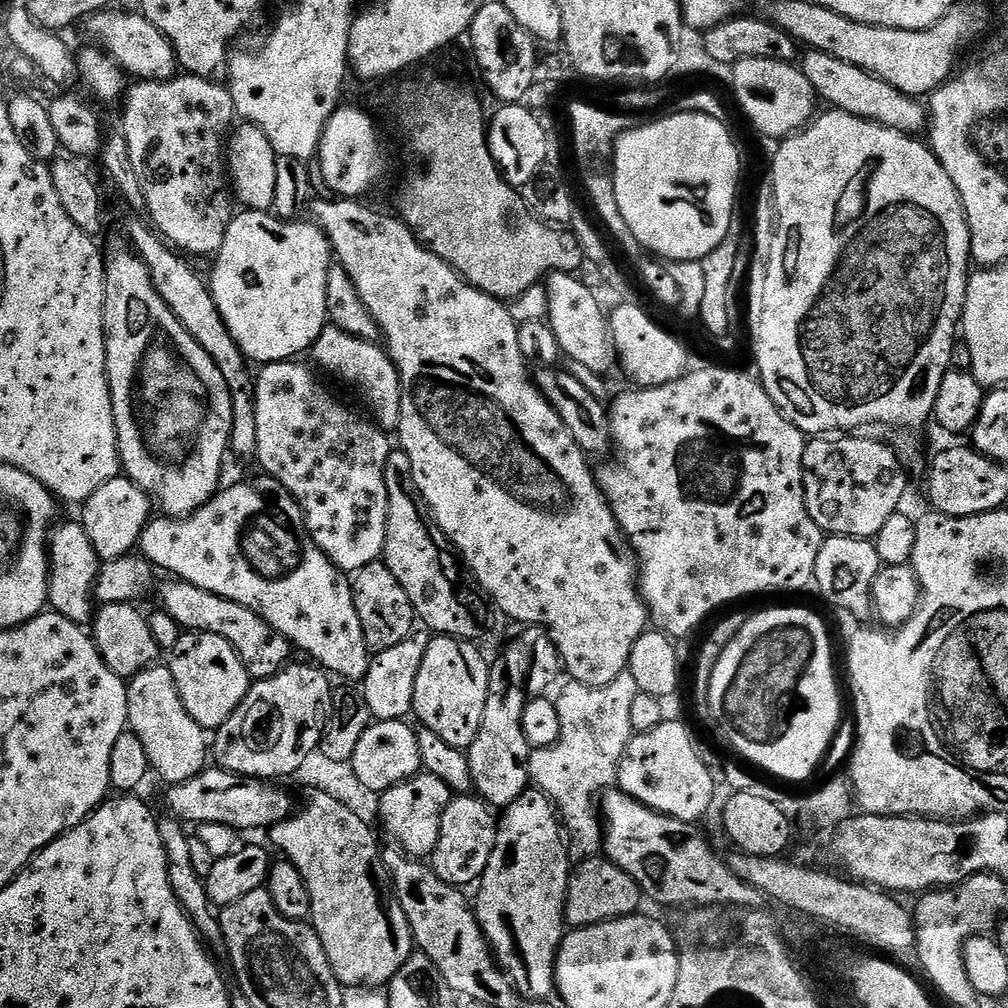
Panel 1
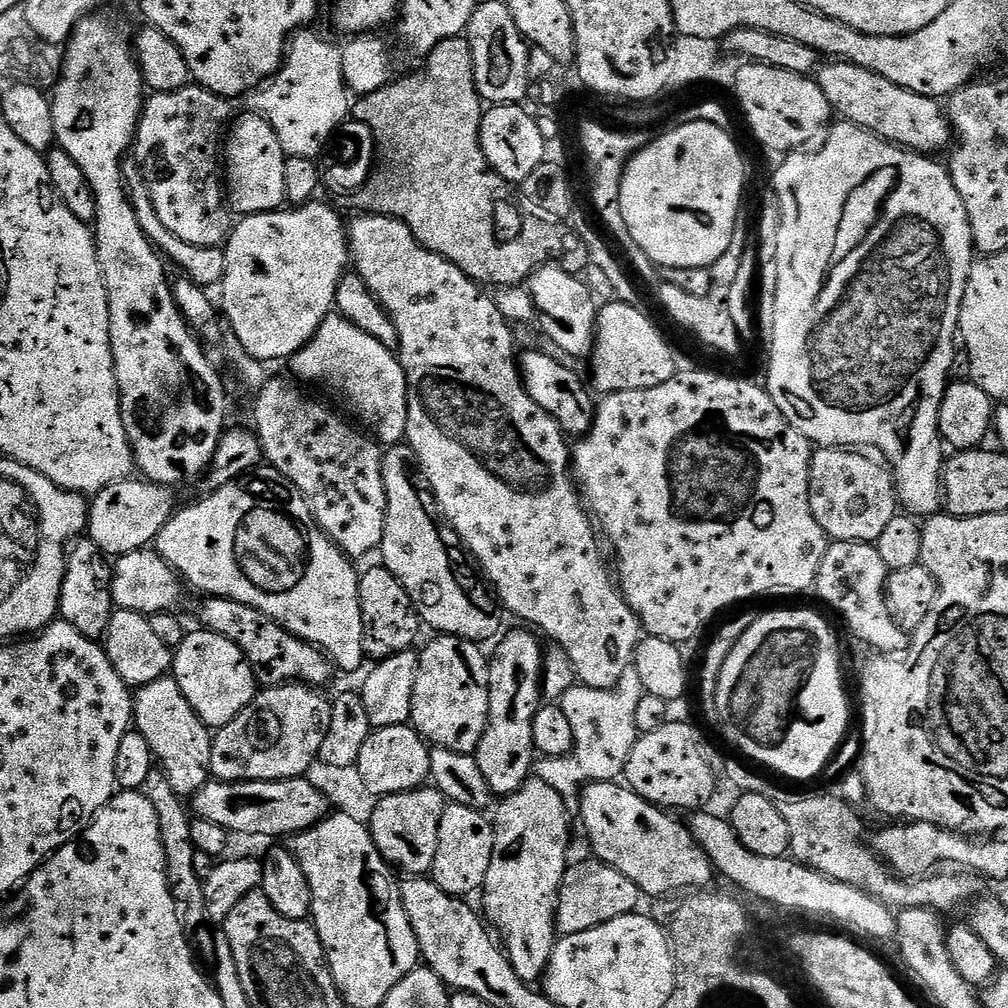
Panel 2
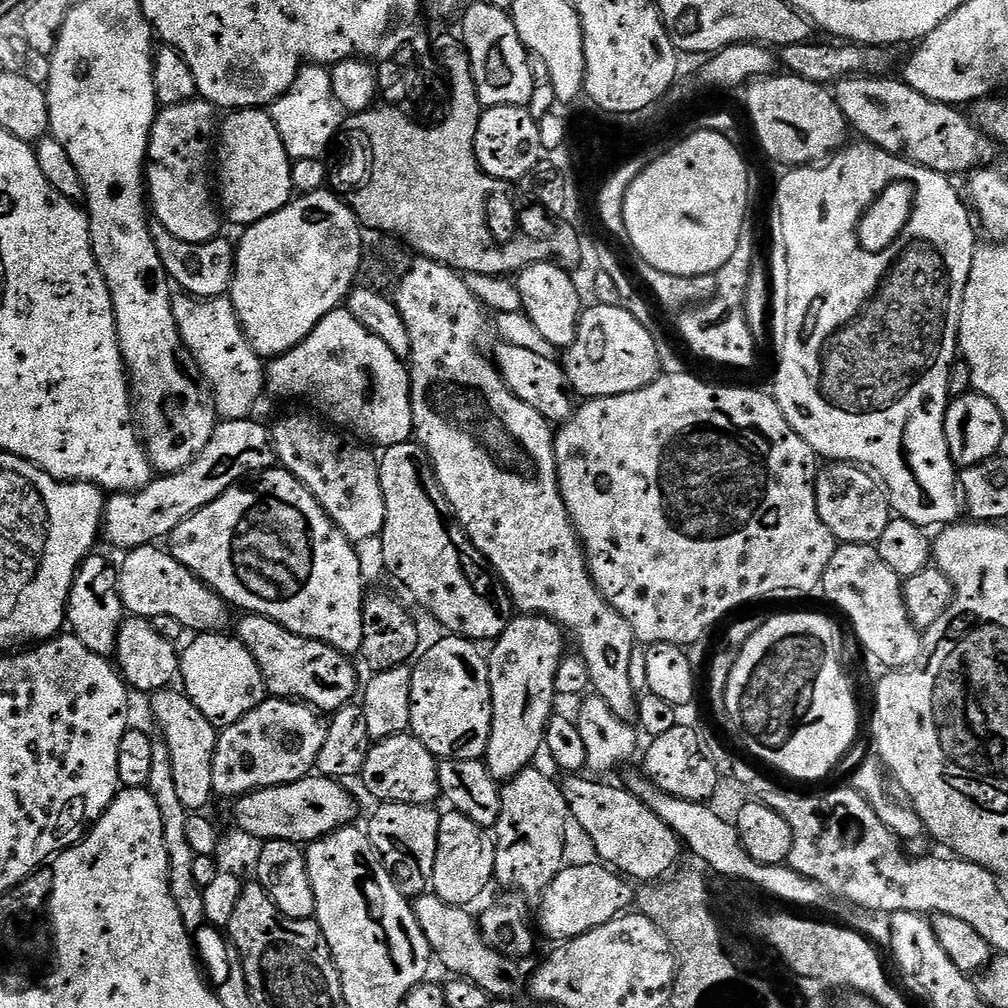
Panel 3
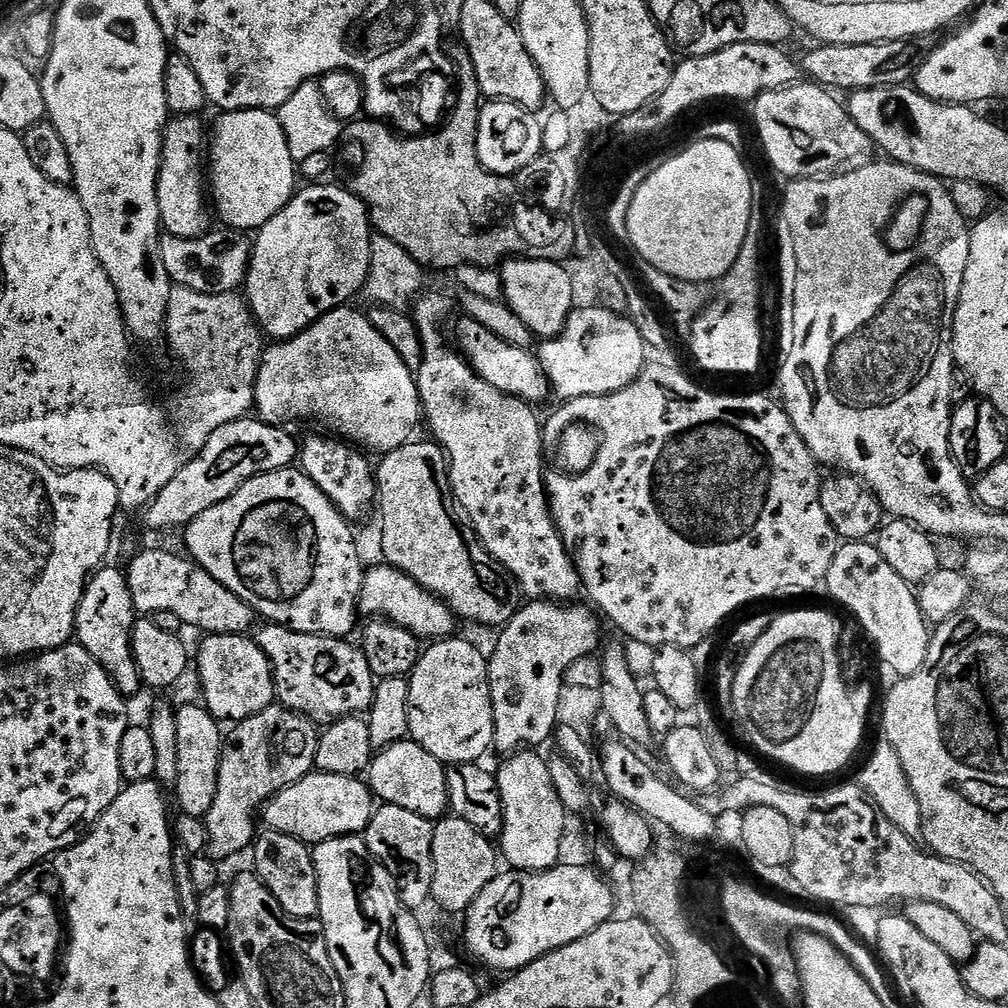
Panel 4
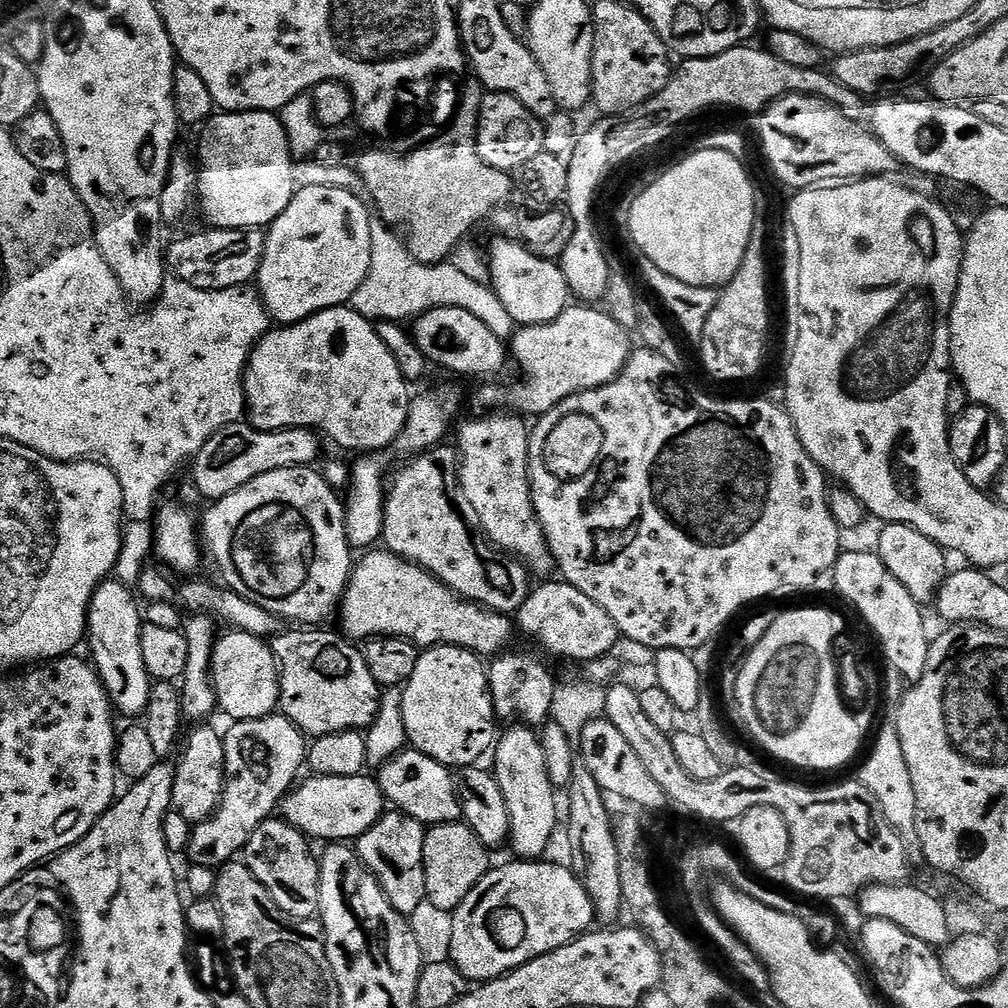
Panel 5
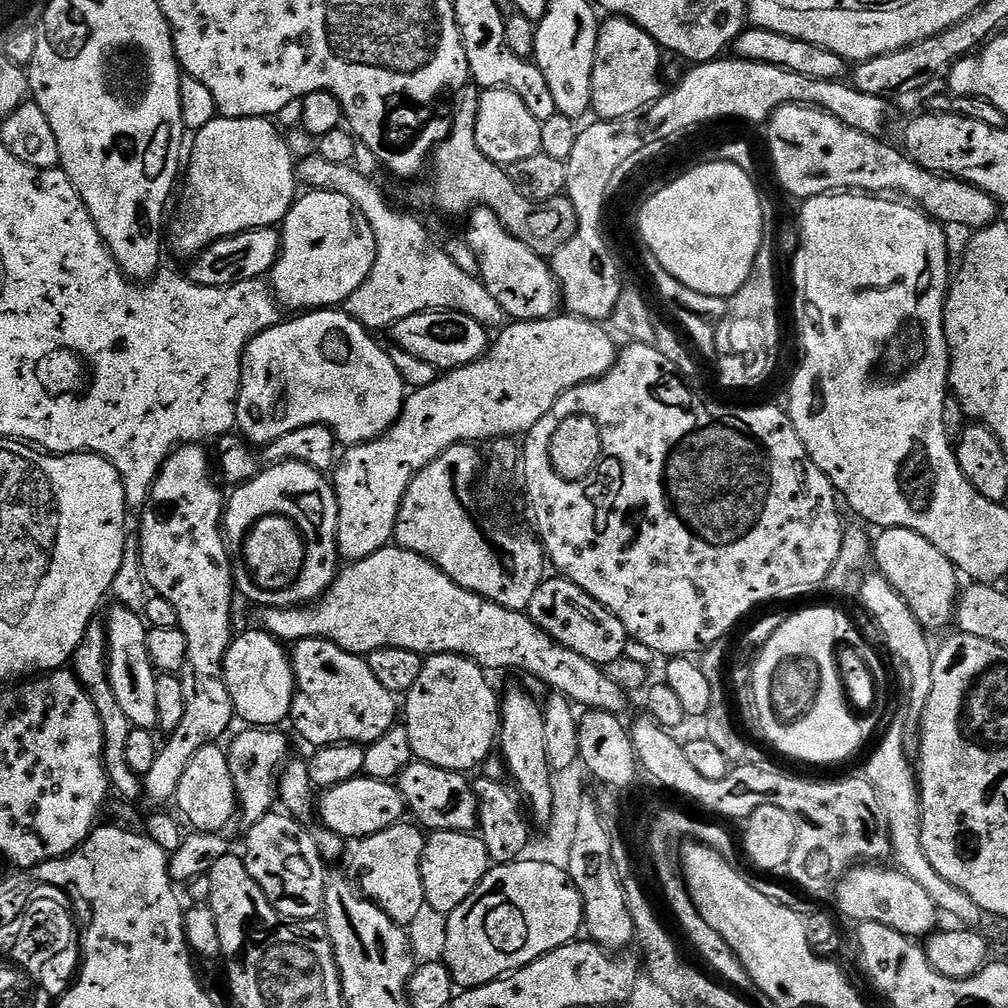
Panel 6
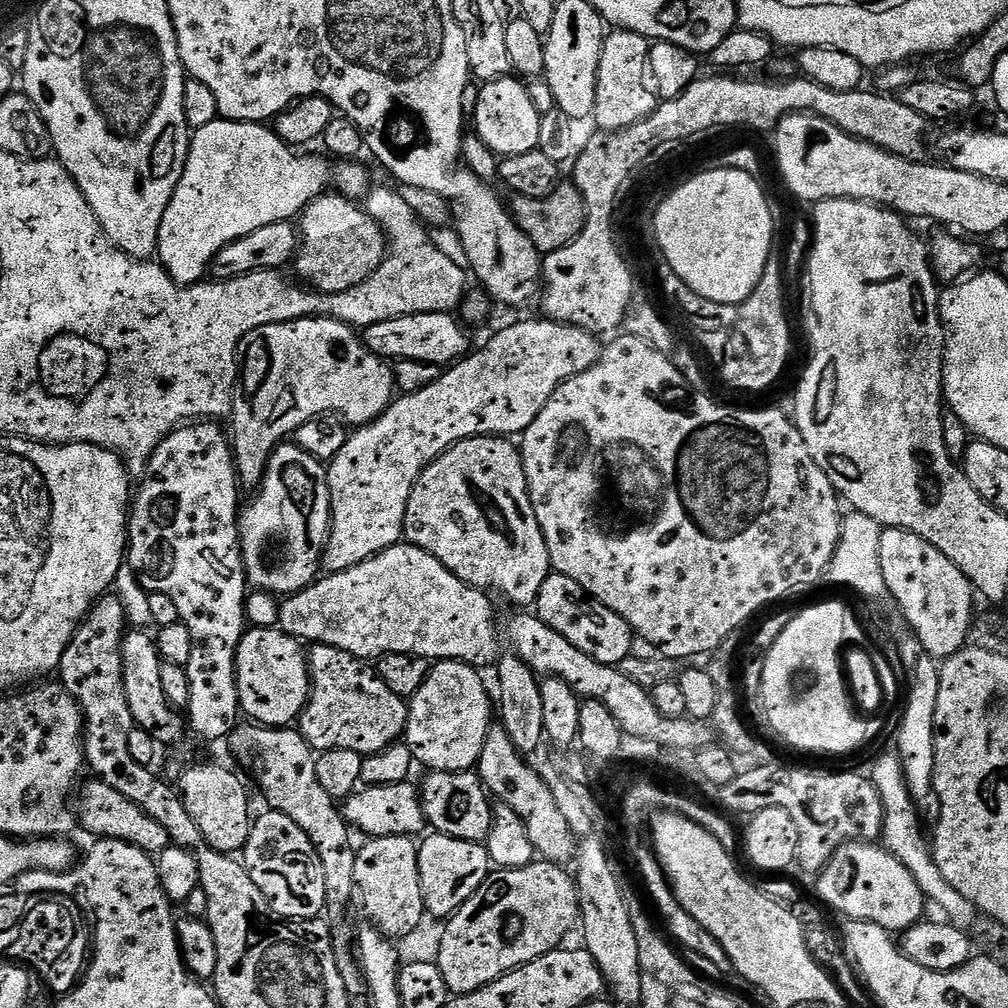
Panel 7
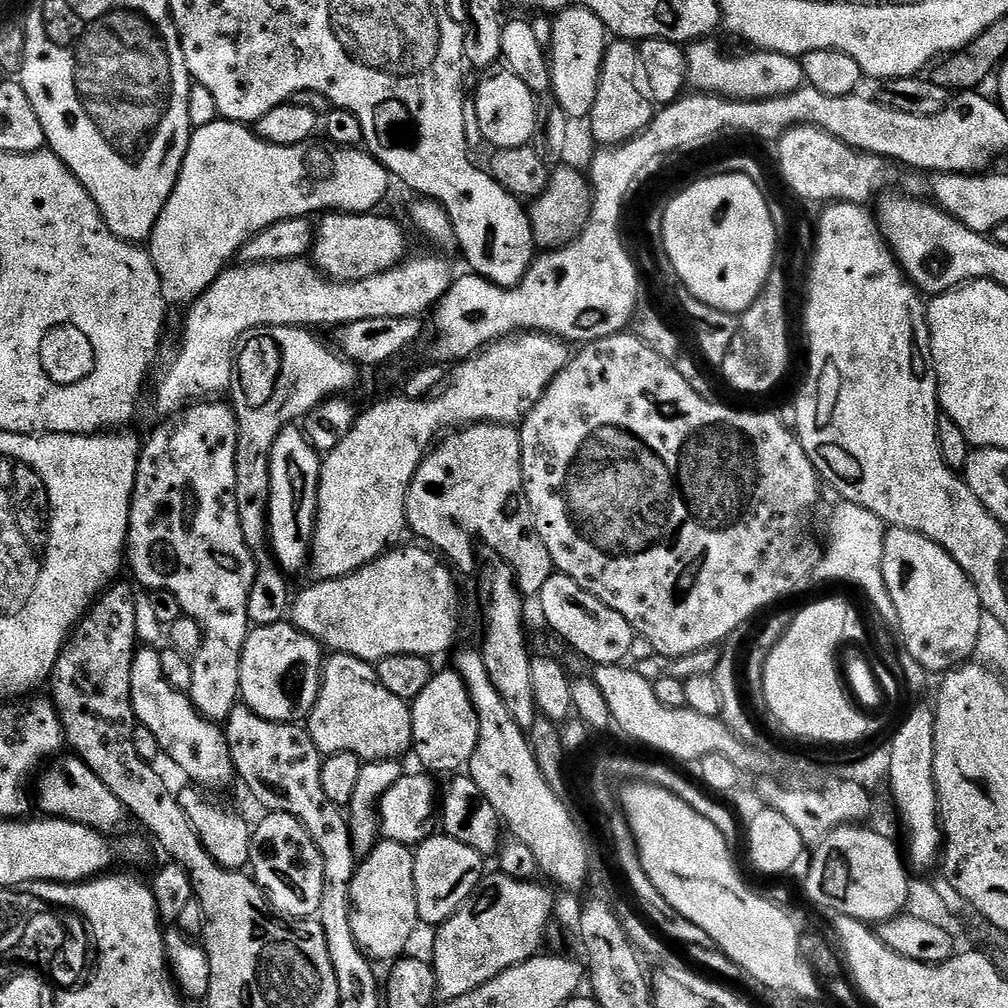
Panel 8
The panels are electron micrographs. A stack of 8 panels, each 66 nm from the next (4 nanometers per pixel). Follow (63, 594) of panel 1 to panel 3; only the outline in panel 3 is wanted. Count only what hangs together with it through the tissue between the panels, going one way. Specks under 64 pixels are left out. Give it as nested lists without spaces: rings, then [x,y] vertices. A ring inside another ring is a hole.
[[[97,554],[89,555],[76,573],[72,584],[72,592],[68,596],[66,624],[71,635],[78,637],[86,650],[94,650],[94,654],[111,657],[116,650],[116,639],[120,633],[120,625],[126,619],[124,604],[120,600],[118,572]]]

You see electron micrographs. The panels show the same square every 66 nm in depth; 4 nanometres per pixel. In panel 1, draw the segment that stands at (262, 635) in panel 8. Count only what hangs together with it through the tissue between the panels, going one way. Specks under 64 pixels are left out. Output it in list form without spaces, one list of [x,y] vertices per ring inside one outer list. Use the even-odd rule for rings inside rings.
[[[197,632],[181,637],[174,659],[176,661],[171,661],[170,664],[172,677],[176,679],[176,689],[188,712],[204,729],[220,729],[248,697],[250,677],[242,658],[236,653],[234,646],[226,642],[226,638]]]

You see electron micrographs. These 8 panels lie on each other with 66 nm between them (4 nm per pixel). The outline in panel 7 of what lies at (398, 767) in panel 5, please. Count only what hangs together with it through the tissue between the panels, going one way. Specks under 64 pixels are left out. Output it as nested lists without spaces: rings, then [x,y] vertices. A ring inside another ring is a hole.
[[[429,771],[428,776],[418,788],[420,797],[420,805],[424,811],[425,821],[429,825],[432,824],[437,833],[449,836],[450,838],[462,838],[466,842],[474,842],[479,844],[484,842],[490,834],[491,818],[493,803],[490,801],[487,788],[480,781],[479,775],[475,771],[471,772],[434,772]]]

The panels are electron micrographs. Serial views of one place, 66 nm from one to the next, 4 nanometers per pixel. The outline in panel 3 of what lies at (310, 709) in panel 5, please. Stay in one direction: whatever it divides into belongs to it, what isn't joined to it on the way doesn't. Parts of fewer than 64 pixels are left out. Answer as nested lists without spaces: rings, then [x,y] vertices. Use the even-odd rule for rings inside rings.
[[[249,612],[247,614],[241,615],[241,620],[237,622],[236,629],[234,629],[234,635],[237,640],[241,640],[243,644],[246,646],[246,650],[250,650],[250,654],[255,660],[258,662],[258,666],[262,670],[262,678],[264,679],[264,686],[265,689],[273,697],[276,698],[295,698],[324,714],[331,714],[337,712],[341,706],[344,704],[351,704],[353,703],[354,697],[352,696],[355,694],[357,695],[358,692],[358,684],[356,688],[356,668],[354,665],[351,664],[349,657],[345,655],[345,653],[339,652],[334,646],[330,646],[329,644],[323,644],[322,642],[318,642],[317,640],[311,640],[310,638],[302,638],[298,634],[294,634],[293,632],[287,632],[284,627],[281,626],[278,622],[274,622],[270,618],[266,618],[265,616],[259,616],[256,612]]]

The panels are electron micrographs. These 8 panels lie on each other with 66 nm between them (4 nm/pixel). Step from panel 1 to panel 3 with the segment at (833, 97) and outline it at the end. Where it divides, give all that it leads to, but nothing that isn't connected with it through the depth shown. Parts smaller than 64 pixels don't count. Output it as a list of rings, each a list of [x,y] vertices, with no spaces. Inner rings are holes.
[[[846,76],[834,85],[842,114],[867,143],[947,176],[969,173],[981,165],[980,159],[991,154],[993,141],[969,117],[967,120],[959,107],[940,104],[915,92],[903,79],[892,79]]]

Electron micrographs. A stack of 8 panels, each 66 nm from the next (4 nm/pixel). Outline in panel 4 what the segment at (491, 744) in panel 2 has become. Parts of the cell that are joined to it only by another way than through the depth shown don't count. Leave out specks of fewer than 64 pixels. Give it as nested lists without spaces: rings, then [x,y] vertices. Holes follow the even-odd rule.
[[[532,598],[517,608],[516,613],[508,619],[508,623],[499,629],[500,637],[496,640],[496,649],[488,656],[488,681],[496,731],[495,751],[511,754],[527,749],[529,746],[549,743],[558,725],[556,716],[564,672],[572,663],[577,662],[578,658],[593,655],[597,651],[595,648],[601,647],[602,620],[591,607],[588,608],[583,608],[580,602]]]

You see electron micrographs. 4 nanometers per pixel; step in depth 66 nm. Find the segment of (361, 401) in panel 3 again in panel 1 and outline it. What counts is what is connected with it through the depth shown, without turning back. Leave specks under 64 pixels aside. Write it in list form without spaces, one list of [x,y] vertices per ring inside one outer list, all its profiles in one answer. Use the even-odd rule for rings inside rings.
[[[328,326],[316,339],[315,352],[317,362],[330,375],[345,380],[368,403],[367,411],[385,432],[392,434],[399,429],[404,388],[400,385],[400,371],[396,369],[387,351],[379,343],[371,344],[362,338],[354,338],[342,330]]]

